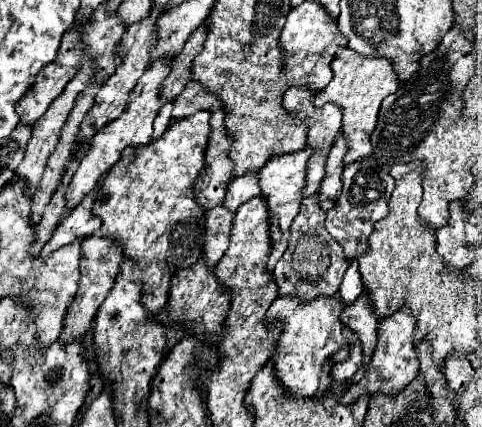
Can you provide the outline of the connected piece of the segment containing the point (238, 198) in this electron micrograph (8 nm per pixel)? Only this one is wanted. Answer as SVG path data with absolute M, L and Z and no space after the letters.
M248 171L248 175L240 175L240 179L230 181L224 205L236 211L244 201L256 195L260 195L260 177L258 177L258 171Z

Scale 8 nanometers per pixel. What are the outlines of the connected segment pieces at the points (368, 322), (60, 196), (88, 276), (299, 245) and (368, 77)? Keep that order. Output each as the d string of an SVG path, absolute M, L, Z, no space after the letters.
M362 291L362 295L342 311L340 319L344 325L348 325L360 335L364 349L364 363L368 363L376 347L376 327L378 327L378 319L376 315L372 315L372 305L368 303L368 291Z
M68 169L66 175L64 175L64 179L62 179L62 183L60 183L60 187L58 187L58 191L54 193L50 205L46 207L46 211L44 211L40 223L38 223L38 239L32 245L32 249L30 249L32 255L40 253L40 249L44 247L44 243L52 237L54 227L60 223L60 217L62 217L62 213L66 209L66 189L68 189L68 185L72 181L72 175L74 175L74 169L72 171Z
M98 231L96 235L90 235L82 241L82 261L80 261L80 269L82 269L82 277L80 277L80 285L78 285L78 293L72 301L72 305L68 307L68 315L64 319L64 329L60 333L60 341L72 341L80 335L84 335L90 325L92 319L100 307L100 303L106 299L108 291L114 285L114 279L118 275L118 267L122 261L120 255L120 247L116 247L116 243L112 243L112 239L106 239L106 235L102 235L102 231Z
M320 195L304 197L300 203L300 213L292 223L290 229L290 243L282 259L274 267L276 283L280 287L282 295L306 295L318 297L318 295L334 295L342 283L342 277L348 269L348 261L344 261L344 249L328 235L324 227L326 211L320 211Z
M338 45L336 57L332 61L332 71L334 77L332 81L316 93L314 97L314 105L320 107L328 101L338 103L344 109L344 123L342 123L342 133L348 141L348 153L344 157L344 163L352 163L358 159L364 159L372 153L372 143L370 143L370 133L376 127L376 119L378 119L378 111L380 111L380 103L384 97L388 97L390 93L394 93L400 83L398 83L398 75L396 69L392 67L390 59L384 57L362 57L356 55L356 51L352 51L346 45Z

